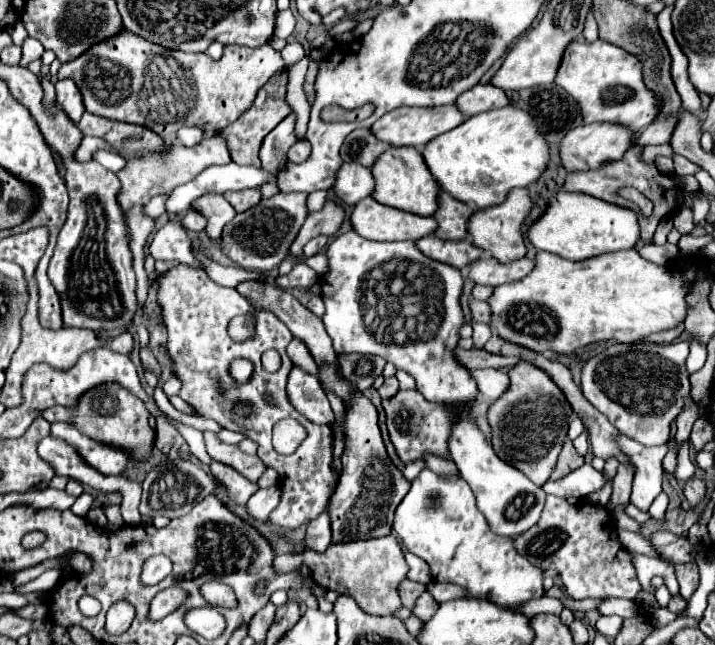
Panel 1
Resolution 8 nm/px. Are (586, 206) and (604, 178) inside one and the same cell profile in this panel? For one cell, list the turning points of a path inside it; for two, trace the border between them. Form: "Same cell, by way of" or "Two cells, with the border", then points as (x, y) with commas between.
Two cells, with the border (564, 190), (586, 193), (587, 195), (597, 197), (597, 199), (603, 199), (603, 201), (608, 201), (615, 205), (636, 210)

